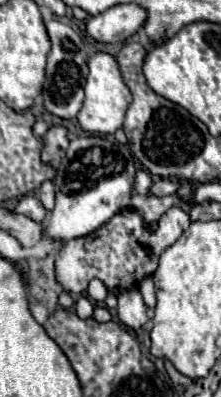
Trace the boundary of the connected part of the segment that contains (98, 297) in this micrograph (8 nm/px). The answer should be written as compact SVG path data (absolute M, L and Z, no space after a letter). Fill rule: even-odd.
M93 279L93 281L89 283L87 293L89 293L89 297L91 297L93 301L105 301L105 297L107 297L107 289L105 289L105 285L103 285L101 281L97 281L97 279Z

